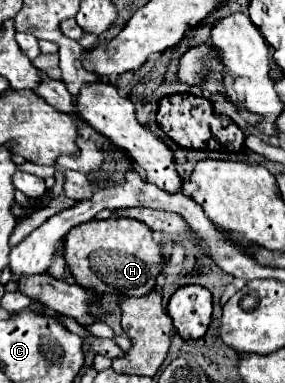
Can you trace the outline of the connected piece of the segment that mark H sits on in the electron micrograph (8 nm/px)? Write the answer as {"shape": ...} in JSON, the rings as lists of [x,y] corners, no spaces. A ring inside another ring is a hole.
{"shape":[[[91,219],[77,225],[67,233],[63,241],[63,257],[75,281],[81,287],[91,287],[99,295],[117,293],[117,295],[143,295],[149,293],[155,285],[155,277],[161,267],[161,251],[153,241],[147,225],[135,219]],[[95,251],[119,251],[119,253],[95,253]]]}

